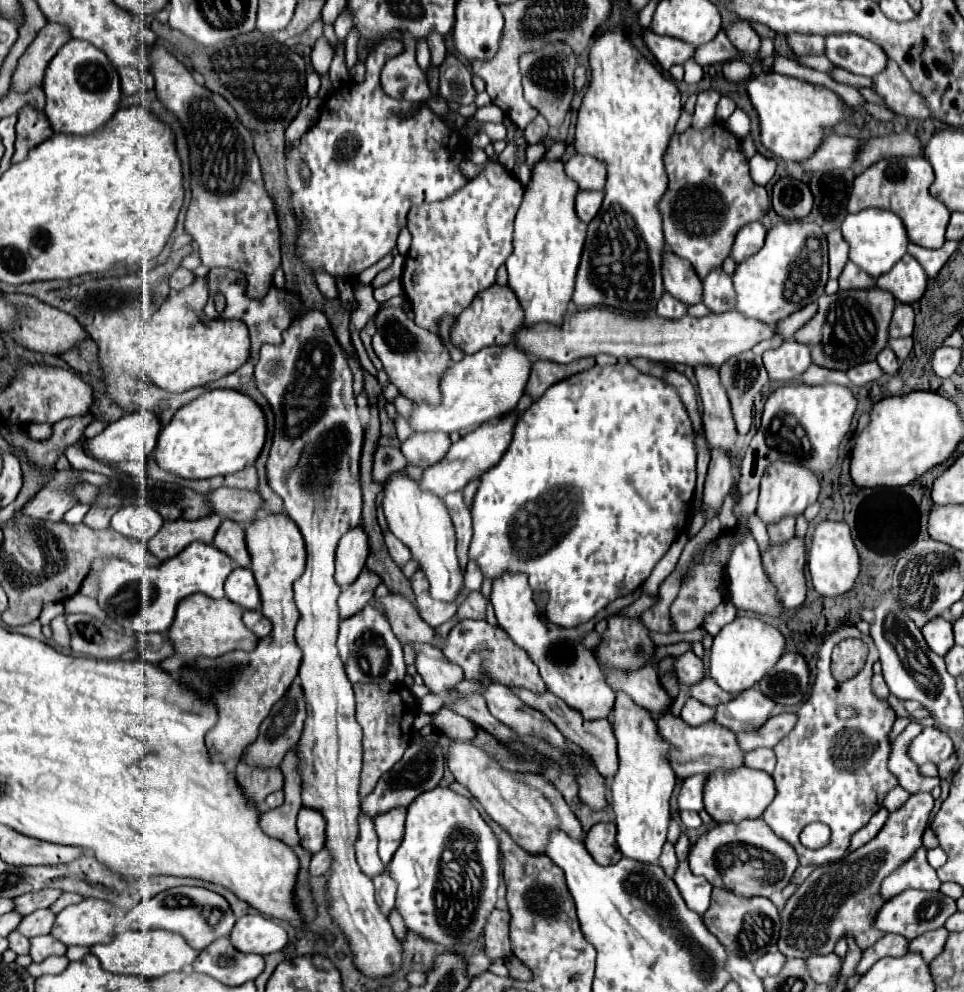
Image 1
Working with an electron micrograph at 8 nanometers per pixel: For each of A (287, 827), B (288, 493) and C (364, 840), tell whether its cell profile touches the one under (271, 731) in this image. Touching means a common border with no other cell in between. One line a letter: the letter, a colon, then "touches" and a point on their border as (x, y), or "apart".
A: touches (284, 755)
B: touches (305, 708)
C: apart

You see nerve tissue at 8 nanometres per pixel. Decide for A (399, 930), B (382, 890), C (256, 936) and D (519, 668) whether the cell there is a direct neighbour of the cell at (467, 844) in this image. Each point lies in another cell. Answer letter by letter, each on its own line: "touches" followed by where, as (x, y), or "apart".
A: touches (401, 916)
B: touches (394, 882)
C: apart
D: apart

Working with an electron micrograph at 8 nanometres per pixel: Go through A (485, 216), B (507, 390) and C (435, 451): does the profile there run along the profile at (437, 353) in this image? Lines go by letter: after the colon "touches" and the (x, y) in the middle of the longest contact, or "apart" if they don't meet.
A: touches (424, 327)
B: touches (440, 390)
C: apart

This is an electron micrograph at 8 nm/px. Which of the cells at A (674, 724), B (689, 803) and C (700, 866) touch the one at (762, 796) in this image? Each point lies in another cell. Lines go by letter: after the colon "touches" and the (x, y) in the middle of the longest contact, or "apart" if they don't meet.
A: touches (726, 770)
B: touches (703, 792)
C: touches (738, 821)

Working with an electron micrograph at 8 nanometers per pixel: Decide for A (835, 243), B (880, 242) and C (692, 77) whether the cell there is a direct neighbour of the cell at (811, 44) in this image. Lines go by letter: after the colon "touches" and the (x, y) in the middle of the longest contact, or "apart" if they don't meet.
A: apart
B: apart
C: apart

